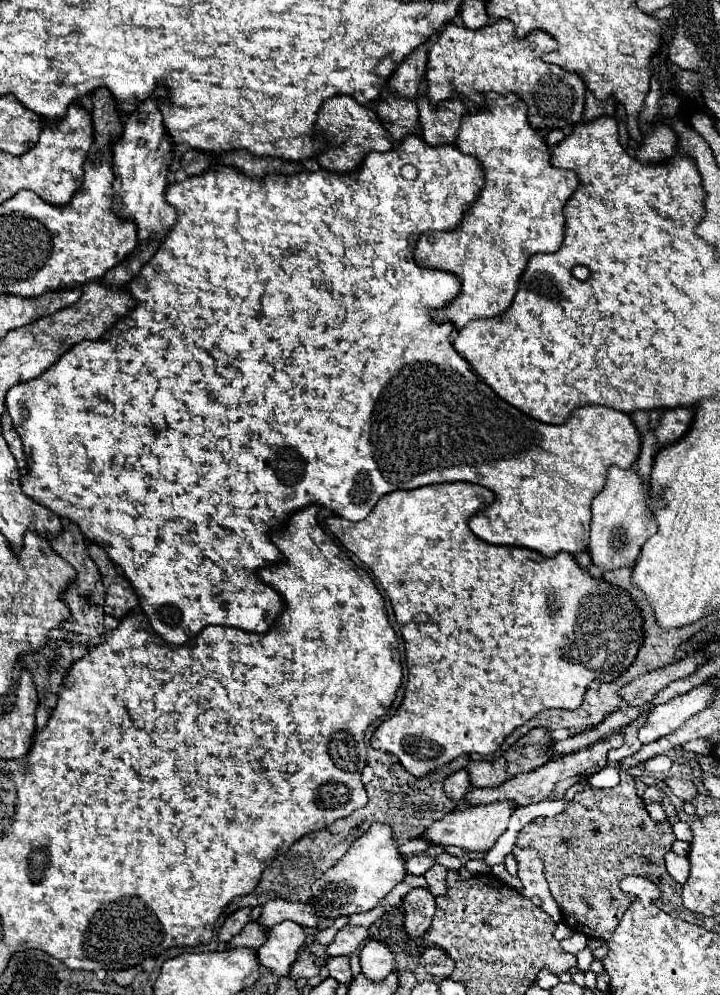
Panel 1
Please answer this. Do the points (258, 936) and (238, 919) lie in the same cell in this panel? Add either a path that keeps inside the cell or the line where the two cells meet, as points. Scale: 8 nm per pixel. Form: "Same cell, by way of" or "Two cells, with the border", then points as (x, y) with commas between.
Two cells, with the border (225, 944), (228, 944), (238, 933), (240, 933), (240, 931), (242, 931), (242, 929), (249, 922)

